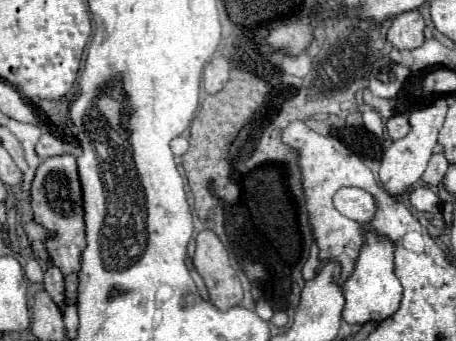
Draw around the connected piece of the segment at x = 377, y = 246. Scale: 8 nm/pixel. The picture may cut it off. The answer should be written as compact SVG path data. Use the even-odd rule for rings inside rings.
M367 234L363 252L359 254L355 272L345 280L345 296L347 306L343 310L343 320L347 324L367 324L367 322L383 322L393 316L401 304L401 282L393 272L393 242L387 238ZM387 250L387 252L385 252Z

